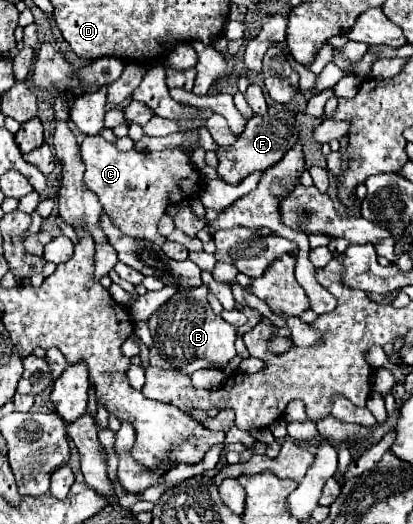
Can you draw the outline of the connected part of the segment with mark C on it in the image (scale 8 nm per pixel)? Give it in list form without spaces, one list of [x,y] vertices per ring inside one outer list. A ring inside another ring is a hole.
[[[87,136],[81,144],[85,162],[85,186],[99,196],[103,210],[123,234],[145,238],[163,244],[165,238],[157,232],[157,222],[169,204],[191,200],[201,188],[201,174],[189,162],[189,152],[183,148],[167,148],[161,152],[121,152],[101,136]]]

